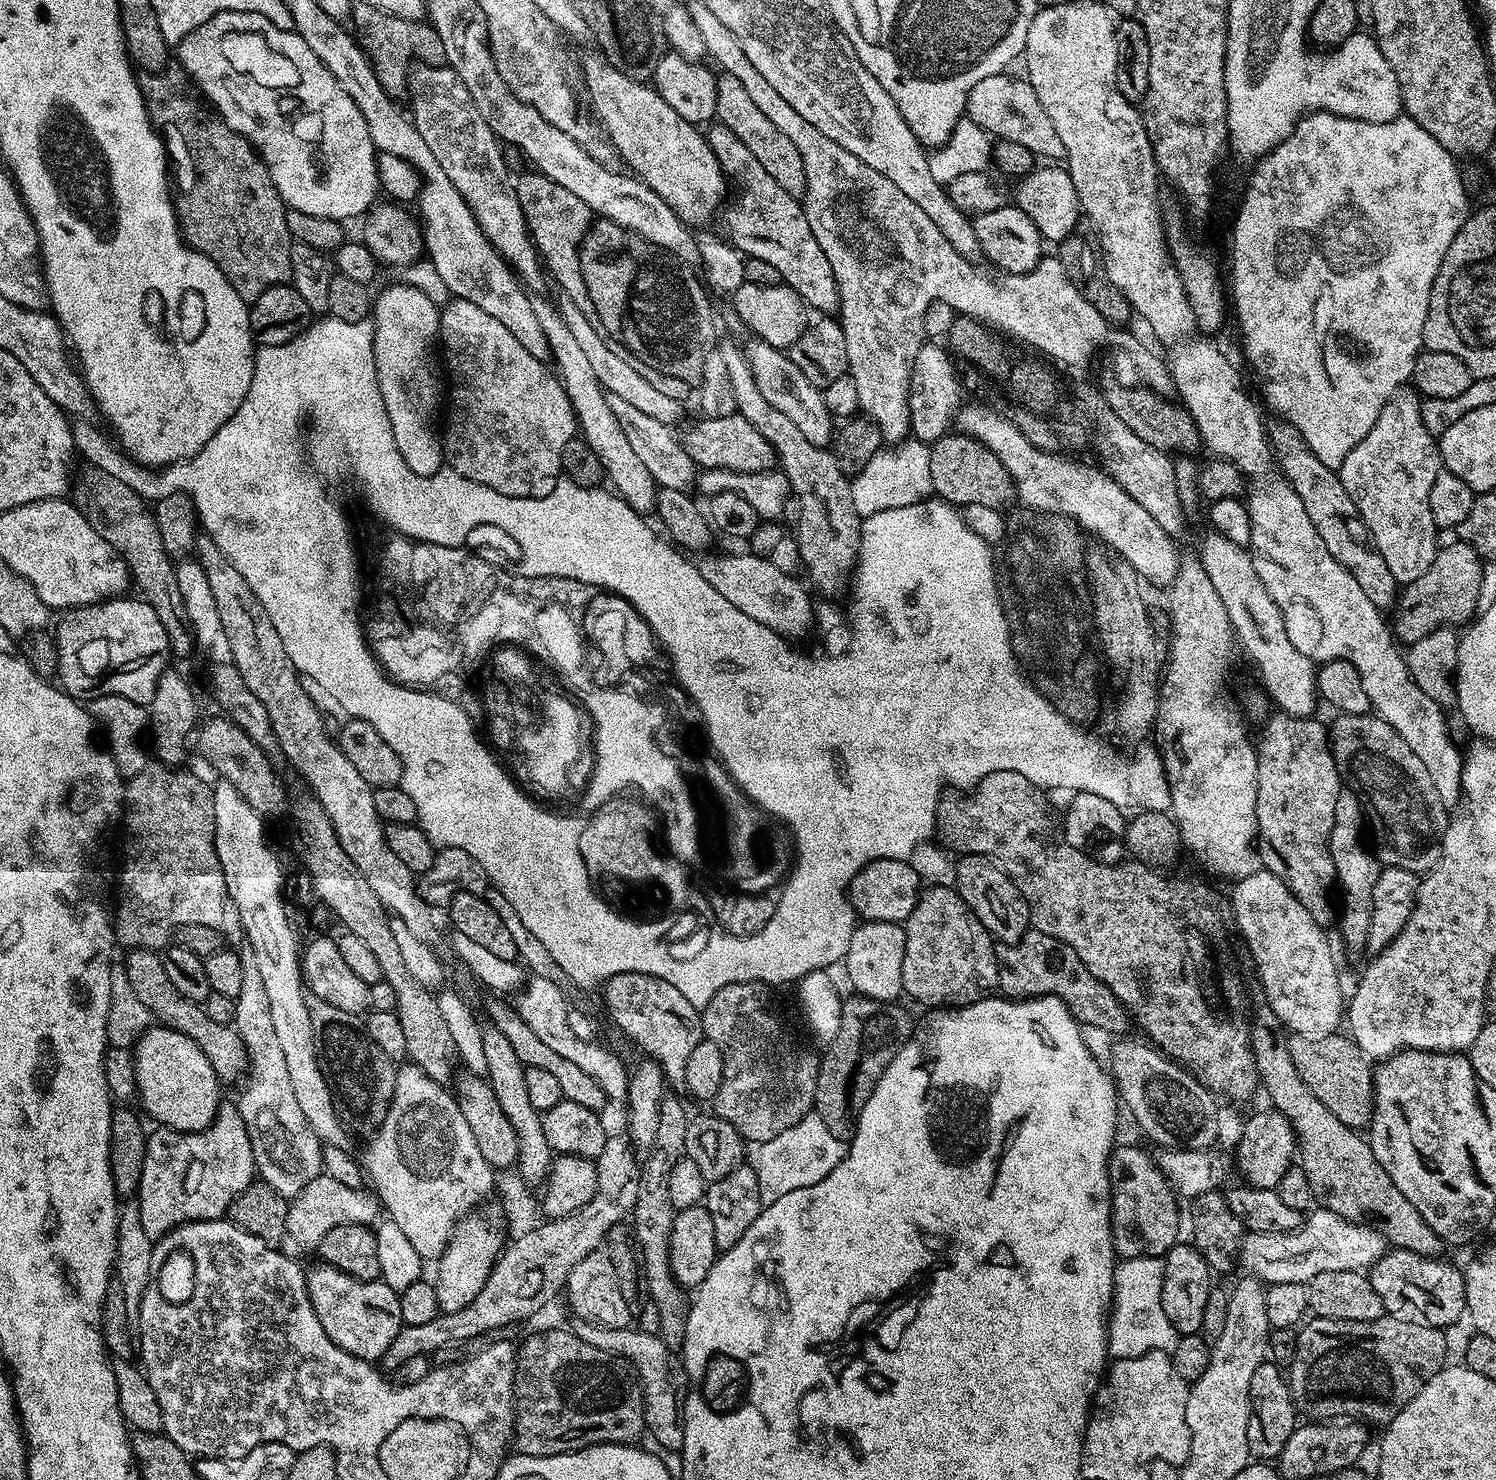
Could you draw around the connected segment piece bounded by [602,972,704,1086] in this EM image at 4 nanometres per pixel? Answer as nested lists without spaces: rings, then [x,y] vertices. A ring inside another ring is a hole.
[[[623,972],[614,974],[602,985],[604,991],[604,1004],[608,1007],[608,1016],[644,1051],[649,1057],[655,1058],[664,1070],[664,1077],[669,1085],[683,1085],[684,1071],[687,1059],[704,1036],[701,1009],[694,1005],[670,982],[660,976],[650,976],[646,972]]]

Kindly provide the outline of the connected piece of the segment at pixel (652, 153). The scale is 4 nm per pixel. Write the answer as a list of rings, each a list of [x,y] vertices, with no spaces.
[[[596,51],[596,52],[586,53],[585,56],[581,58],[580,64],[581,64],[582,67],[584,67],[584,82],[588,86],[588,94],[592,98],[593,102],[596,103],[596,112],[597,112],[598,115],[600,115],[600,120],[601,121],[599,120],[599,123],[602,125],[602,128],[603,128],[602,123],[604,123],[604,128],[605,128],[606,131],[608,131],[608,136],[609,136],[610,139],[612,139],[613,146],[616,147],[618,151],[620,151],[621,158],[624,159],[625,162],[628,163],[629,166],[633,168],[633,169],[632,168],[629,168],[629,169],[631,169],[631,171],[633,173],[635,173],[635,175],[637,177],[639,177],[639,179],[643,180],[643,182],[646,186],[650,186],[650,190],[654,190],[654,194],[658,194],[658,198],[662,198],[662,202],[666,206],[670,206],[670,210],[674,210],[674,214],[677,216],[677,218],[679,220],[684,221],[684,223],[689,225],[689,226],[695,226],[695,224],[704,224],[704,223],[706,223],[707,220],[710,219],[711,216],[715,214],[716,207],[718,207],[719,204],[723,202],[723,200],[724,200],[724,191],[726,191],[727,188],[728,188],[728,191],[729,191],[729,188],[730,188],[729,181],[726,179],[726,177],[724,175],[724,171],[722,170],[722,166],[718,162],[718,158],[714,154],[714,150],[710,150],[710,146],[708,145],[707,135],[705,135],[705,133],[703,131],[701,131],[701,129],[699,127],[697,127],[697,125],[691,124],[690,122],[686,122],[686,118],[682,118],[682,114],[678,114],[678,110],[674,110],[674,106],[670,106],[668,103],[666,103],[666,101],[664,101],[663,98],[660,96],[660,93],[656,91],[655,87],[649,86],[647,83],[641,82],[639,80],[630,79],[629,76],[627,76],[626,74],[622,74],[613,65],[609,64],[607,59],[605,59],[605,57],[603,55],[601,55],[601,53],[599,51]]]

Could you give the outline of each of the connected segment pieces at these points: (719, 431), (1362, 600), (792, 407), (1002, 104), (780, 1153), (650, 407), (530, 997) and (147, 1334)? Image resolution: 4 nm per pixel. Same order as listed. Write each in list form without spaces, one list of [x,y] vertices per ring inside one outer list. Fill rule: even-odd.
[[[733,414],[726,418],[700,418],[697,424],[692,424],[688,428],[688,433],[683,433],[682,443],[686,454],[690,454],[693,464],[697,469],[706,468],[729,468],[735,472],[767,472],[777,463],[776,451],[772,449],[772,443],[757,430],[745,416]]]
[[[1275,475],[1262,481],[1252,493],[1249,491],[1246,503],[1252,531],[1252,561],[1258,570],[1258,578],[1262,578],[1262,586],[1266,586],[1270,598],[1274,598],[1282,614],[1282,622],[1286,622],[1286,635],[1301,654],[1306,654],[1306,658],[1310,658],[1317,665],[1331,660],[1348,660],[1354,670],[1358,670],[1358,678],[1362,678],[1366,698],[1370,698],[1372,703],[1372,712],[1381,716],[1404,739],[1406,746],[1410,746],[1410,750],[1414,750],[1414,754],[1422,758],[1422,766],[1426,766],[1426,771],[1430,773],[1434,790],[1438,790],[1444,805],[1459,805],[1462,799],[1460,783],[1464,760],[1461,749],[1456,749],[1456,744],[1448,733],[1448,724],[1444,721],[1445,709],[1434,703],[1415,684],[1407,668],[1405,653],[1398,647],[1386,620],[1384,624],[1383,618],[1380,617],[1383,616],[1381,609],[1376,608],[1370,598],[1366,598],[1362,586],[1358,586],[1358,581],[1354,579],[1354,574],[1350,574],[1346,566],[1334,562],[1330,550],[1326,550],[1322,538],[1318,538],[1318,530],[1314,530],[1314,522],[1310,522],[1310,514],[1306,514],[1302,498],[1298,498],[1298,494],[1283,475]]]
[[[755,338],[749,341],[746,359],[762,398],[766,398],[770,406],[782,410],[782,414],[786,414],[786,418],[790,418],[790,422],[794,422],[794,426],[798,426],[810,442],[827,445],[834,436],[834,417],[826,408],[823,391],[815,388],[808,376],[802,374],[802,370],[798,370],[798,366],[794,366],[794,362],[781,349]]]
[[[1009,74],[982,78],[974,90],[970,90],[966,105],[967,119],[982,125],[985,132],[993,137],[1009,140],[1010,142],[1022,142],[1037,157],[1064,156],[1062,138],[1058,136],[1058,130],[1054,130],[1054,122],[1046,110],[1042,110],[1042,102],[1038,102],[1038,94],[1028,84],[1027,79],[1015,80]]]
[[[809,1114],[802,1118],[790,1130],[782,1130],[778,1138],[770,1138],[770,1142],[759,1145],[754,1161],[761,1205],[774,1203],[782,1194],[790,1194],[790,1190],[802,1190],[806,1186],[814,1186],[822,1182],[840,1165],[846,1155],[845,1141],[840,1140],[822,1122],[822,1118]]]
[[[566,298],[561,299],[561,304],[558,304],[558,311],[564,319],[564,324],[570,330],[570,334],[574,334],[578,347],[586,353],[586,359],[594,370],[594,378],[598,378],[605,393],[622,398],[625,402],[630,402],[630,406],[642,410],[642,414],[650,414],[650,418],[658,418],[658,422],[669,426],[675,425],[675,420],[684,412],[685,405],[681,401],[670,398],[667,394],[660,393],[656,387],[650,386],[650,382],[646,382],[646,378],[642,378],[642,374],[638,374],[638,370],[634,370],[632,360],[628,358],[623,360],[611,348],[613,345],[605,337],[598,335],[594,326],[590,326],[590,322],[586,322],[586,314],[582,314],[582,310],[578,310],[578,306],[574,306],[574,302],[570,302]]]
[[[536,976],[532,981],[523,985],[522,991],[515,997],[514,1007],[516,1012],[522,1018],[522,1022],[526,1022],[526,1026],[530,1026],[530,1030],[534,1030],[534,1034],[538,1034],[538,1038],[542,1038],[542,1042],[546,1042],[546,1046],[551,1046],[556,1053],[562,1054],[562,1058],[570,1058],[570,1062],[574,1062],[574,1066],[578,1066],[578,1070],[586,1070],[586,1074],[590,1074],[590,1078],[603,1081],[604,1071],[616,1072],[620,1068],[618,1061],[612,1057],[612,1052],[608,1048],[603,1048],[597,1042],[589,1042],[578,1038],[574,1034],[574,1030],[570,1030],[570,1020],[568,1014],[570,1005],[564,997],[564,992],[552,980],[547,980],[544,976]]]
[[[227,1218],[218,1220],[195,1220],[192,1224],[182,1224],[178,1228],[173,1228],[152,1246],[152,1257],[150,1266],[156,1266],[162,1260],[162,1254],[168,1254],[168,1248],[172,1250],[172,1238],[174,1246],[182,1244],[182,1234],[190,1236],[190,1242],[194,1246],[194,1256],[186,1256],[190,1270],[184,1270],[184,1278],[176,1278],[177,1282],[184,1282],[184,1288],[192,1292],[192,1296],[200,1290],[196,1300],[192,1298],[186,1309],[170,1308],[160,1298],[158,1292],[162,1290],[162,1276],[150,1278],[146,1286],[146,1294],[140,1303],[138,1319],[140,1319],[140,1332],[138,1340],[144,1343],[144,1356],[148,1359],[146,1375],[158,1402],[162,1406],[164,1415],[164,1432],[168,1439],[173,1440],[185,1454],[192,1458],[207,1458],[209,1460],[241,1460],[254,1446],[259,1444],[269,1444],[278,1442],[290,1446],[297,1453],[304,1452],[310,1447],[319,1444],[326,1444],[336,1452],[341,1461],[348,1459],[372,1460],[380,1452],[380,1447],[395,1432],[398,1422],[402,1422],[409,1416],[408,1411],[408,1386],[397,1386],[391,1388],[378,1373],[375,1372],[373,1365],[367,1360],[360,1360],[357,1356],[352,1356],[348,1352],[343,1352],[334,1341],[322,1330],[322,1322],[318,1322],[318,1314],[314,1314],[314,1306],[308,1297],[308,1287],[304,1281],[306,1272],[302,1267],[299,1268],[297,1261],[288,1256],[284,1256],[280,1250],[273,1245],[267,1244],[262,1238],[258,1238],[249,1232],[243,1232],[239,1226],[232,1223]]]

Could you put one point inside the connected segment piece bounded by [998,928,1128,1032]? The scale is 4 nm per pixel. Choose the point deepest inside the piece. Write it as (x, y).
(1039, 965)

